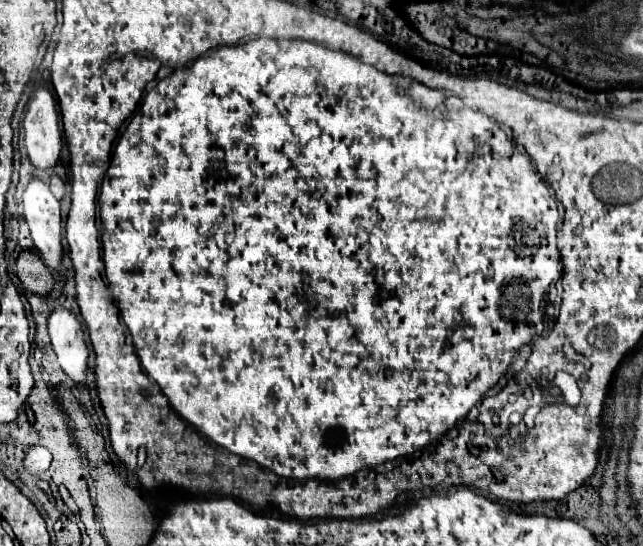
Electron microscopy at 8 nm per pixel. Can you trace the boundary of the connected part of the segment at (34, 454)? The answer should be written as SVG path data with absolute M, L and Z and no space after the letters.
M33 446L25 452L25 470L33 476L39 476L41 472L45 472L51 466L51 452L43 446Z

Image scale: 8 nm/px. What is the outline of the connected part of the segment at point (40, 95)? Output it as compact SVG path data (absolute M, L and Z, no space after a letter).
M39 88L25 112L25 148L35 168L47 170L59 162L61 156L61 130L57 104L47 88Z

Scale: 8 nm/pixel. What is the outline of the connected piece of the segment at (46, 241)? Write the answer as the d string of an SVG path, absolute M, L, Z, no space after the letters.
M33 180L23 194L25 222L31 228L35 250L43 258L45 266L53 274L61 274L61 258L65 252L61 230L61 206L51 194L49 186L41 180Z

